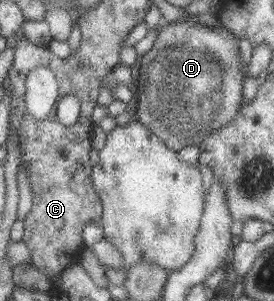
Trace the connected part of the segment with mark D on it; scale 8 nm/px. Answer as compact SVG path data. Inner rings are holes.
M194 21L163 23L153 49L140 55L140 76L133 84L138 101L138 121L157 135L168 147L178 151L190 144L200 146L201 141L217 129L232 121L243 103L243 81L238 39L224 27L208 28Z

